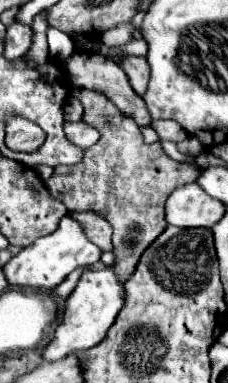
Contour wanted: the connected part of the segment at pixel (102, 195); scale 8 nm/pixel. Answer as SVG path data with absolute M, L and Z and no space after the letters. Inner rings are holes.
M71 90L75 98L81 100L85 114L83 122L97 128L101 140L85 150L85 160L77 166L57 166L53 176L45 182L51 196L57 196L69 212L93 210L103 214L115 234L113 234L113 252L115 264L113 270L121 276L121 282L133 274L141 252L165 230L165 200L169 194L189 182L195 182L201 174L199 168L171 160L159 142L145 144L139 126L135 120L117 110L117 106L101 92L95 90Z

